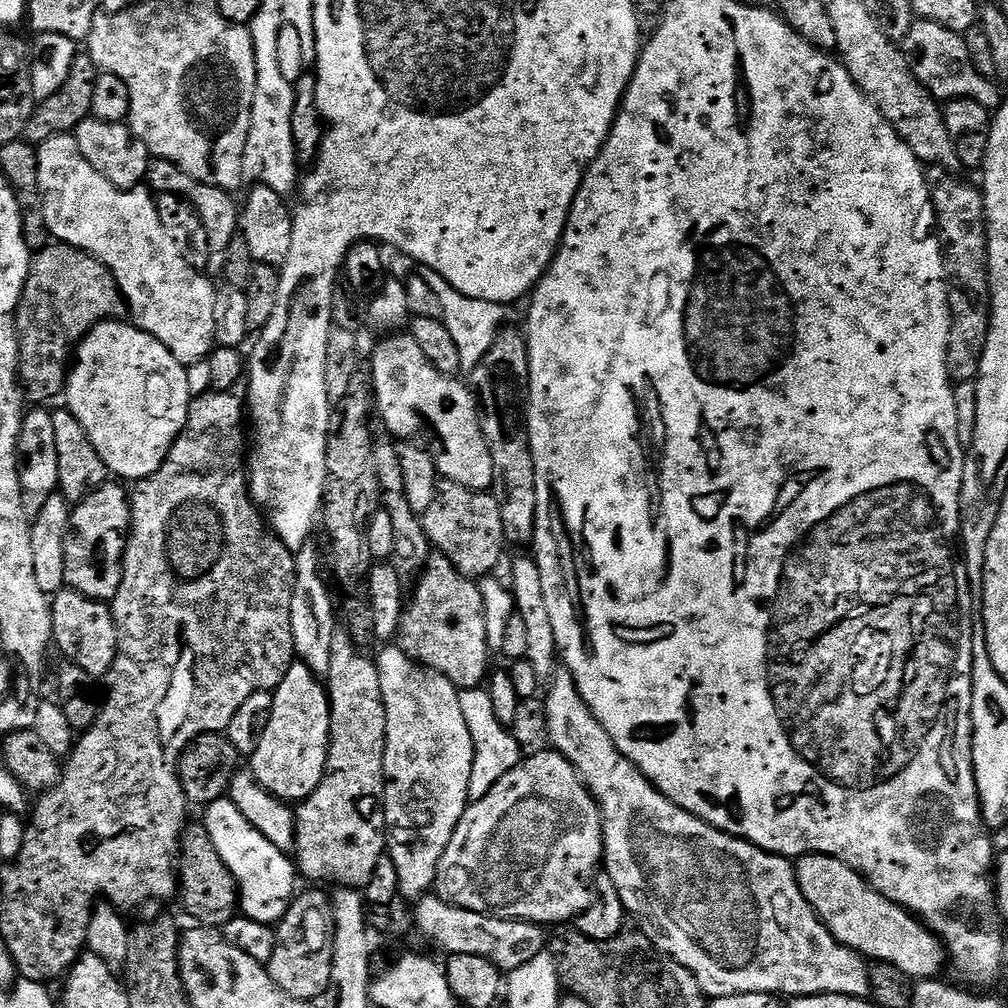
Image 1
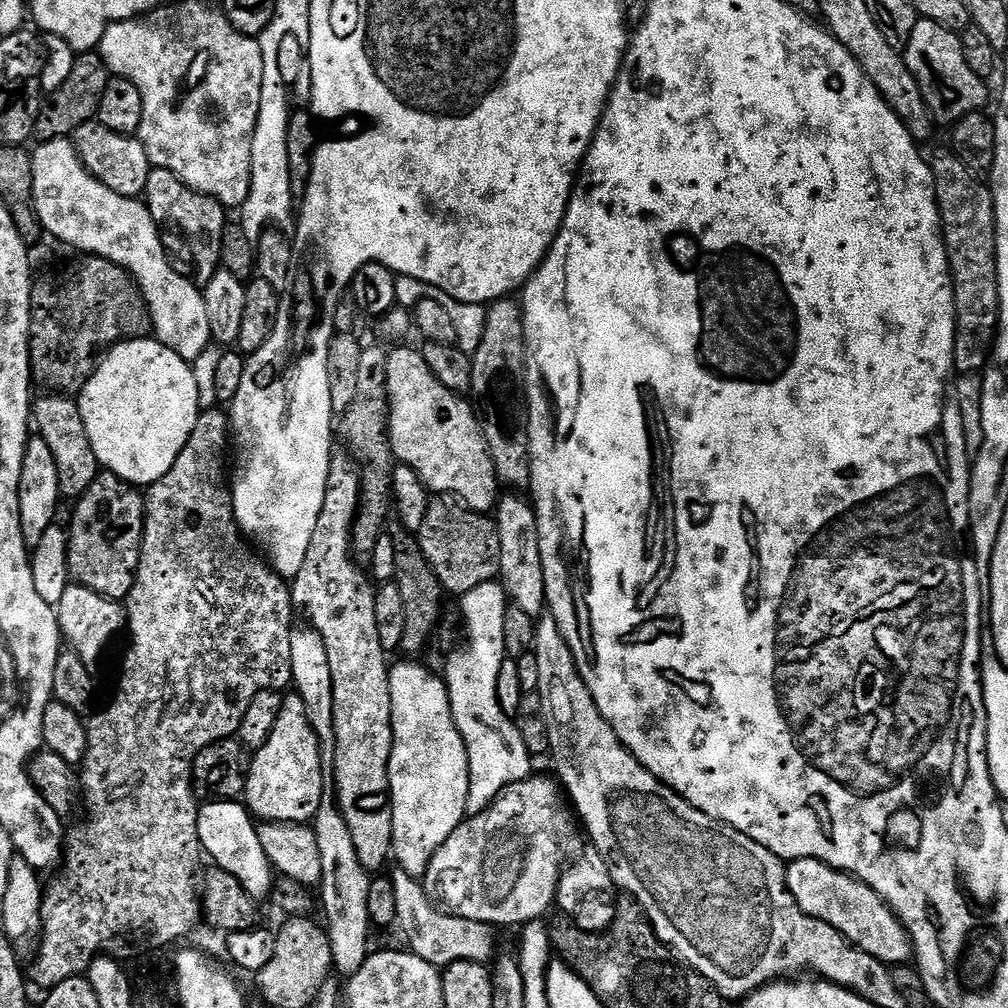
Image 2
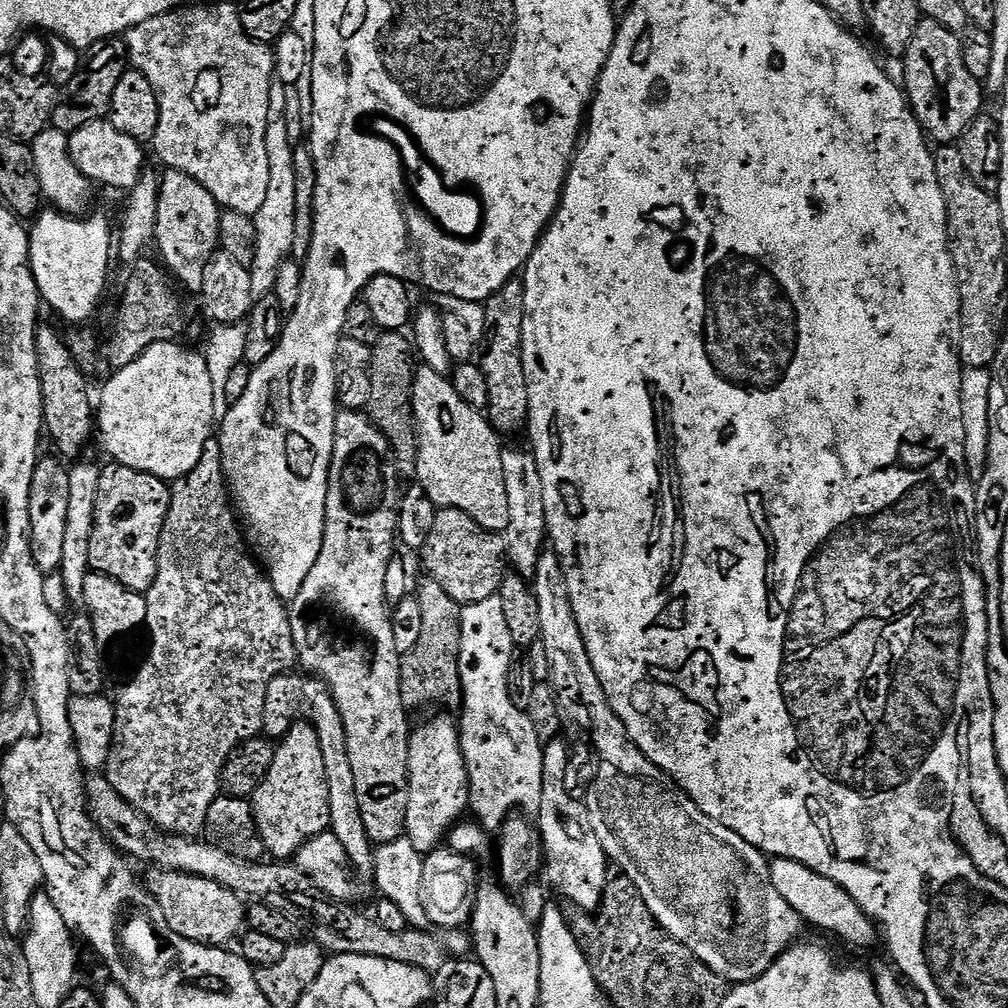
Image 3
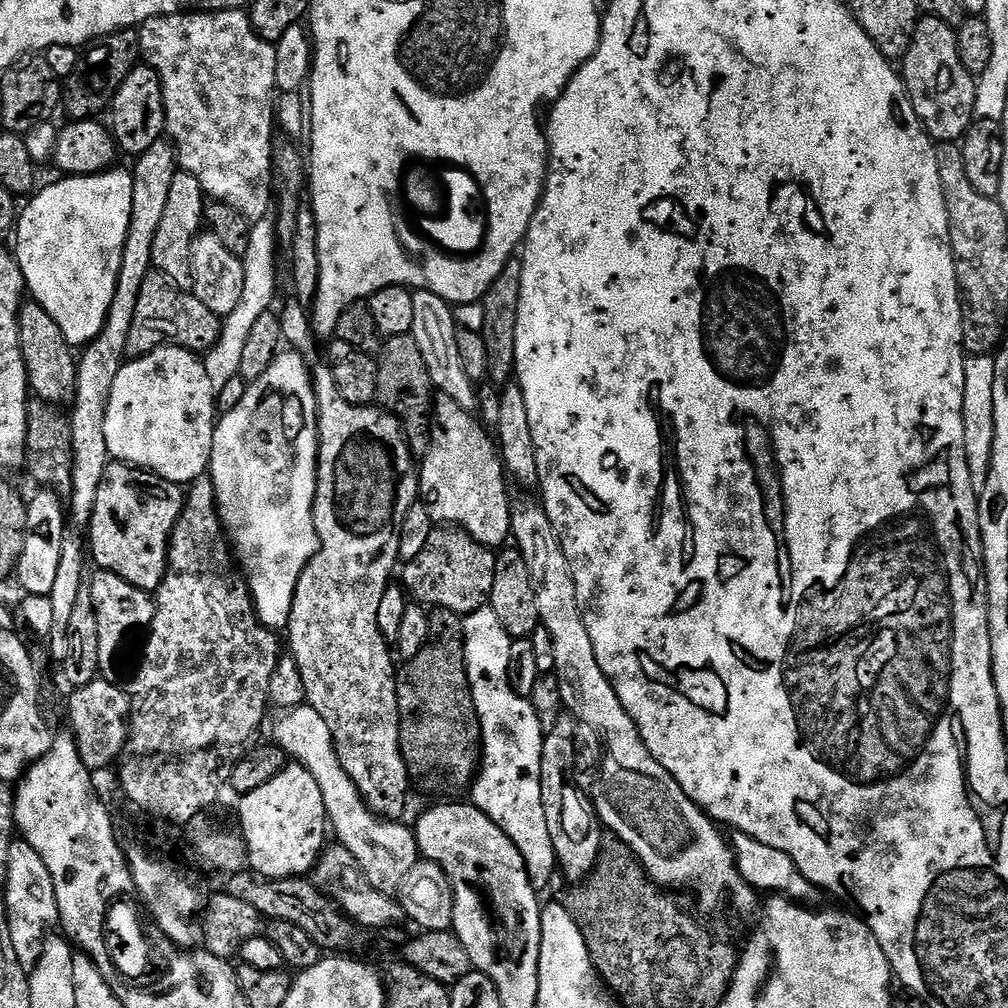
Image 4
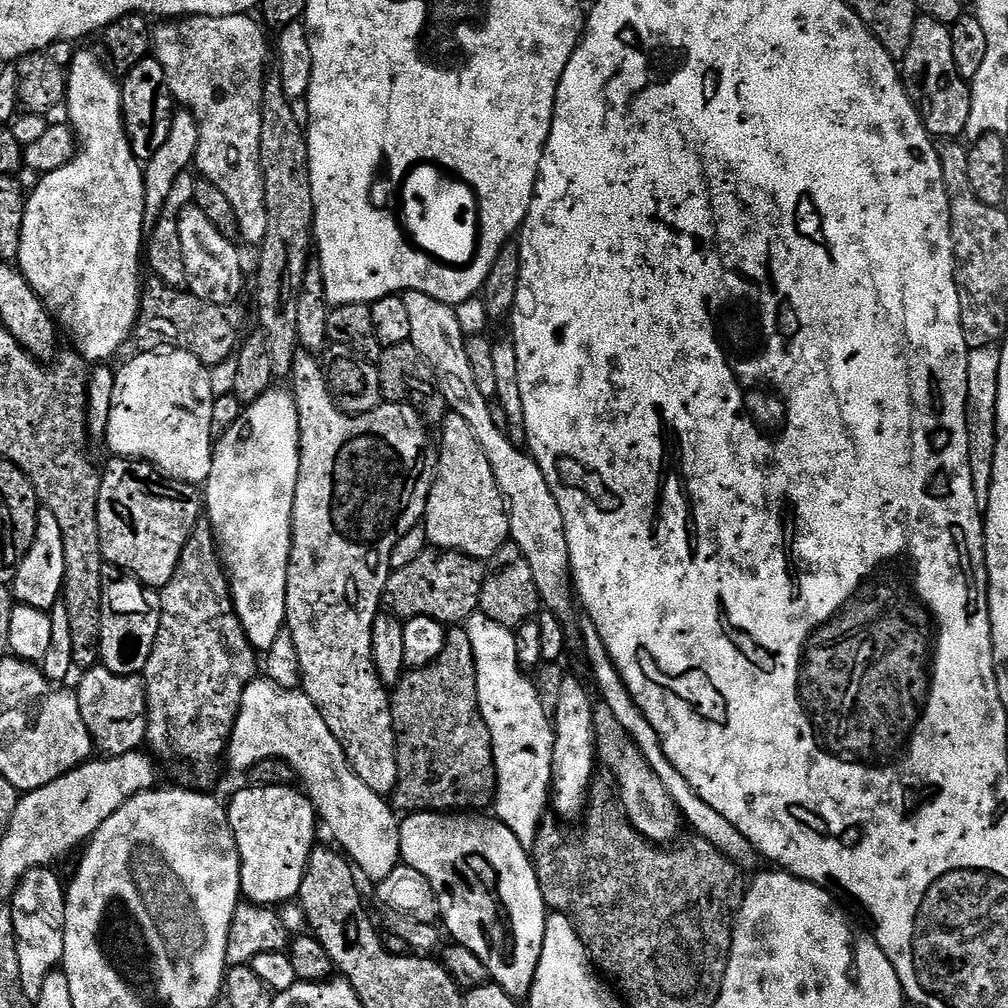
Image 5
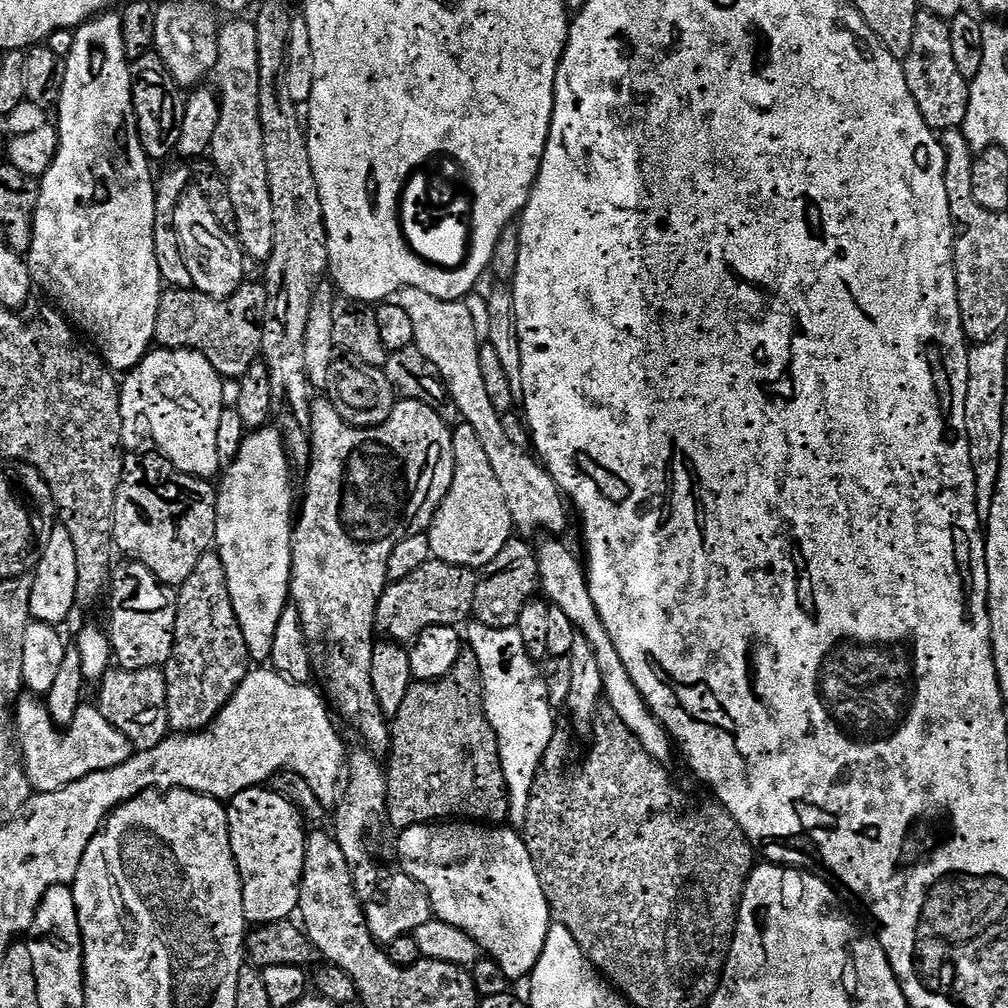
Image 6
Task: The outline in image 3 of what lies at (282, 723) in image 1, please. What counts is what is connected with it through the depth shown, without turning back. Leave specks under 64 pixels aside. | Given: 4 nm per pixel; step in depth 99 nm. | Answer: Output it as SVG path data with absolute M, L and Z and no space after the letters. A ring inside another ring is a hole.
M296 722L283 736L283 739L275 745L272 753L272 765L264 776L264 780L252 793L250 803L259 843L272 855L269 857L275 858L277 861L284 862L295 857L298 849L310 838L329 831L330 804L327 802L326 773L322 764L318 734L311 723Z

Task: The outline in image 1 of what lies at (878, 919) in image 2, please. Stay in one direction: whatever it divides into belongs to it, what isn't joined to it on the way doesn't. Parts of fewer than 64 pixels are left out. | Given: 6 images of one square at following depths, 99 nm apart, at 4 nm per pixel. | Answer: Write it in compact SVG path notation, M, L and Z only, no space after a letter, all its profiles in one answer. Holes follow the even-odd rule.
M809 854L799 857L795 869L804 897L840 944L869 961L898 966L916 982L941 975L946 961L944 941L907 908L876 891L855 868L833 856Z

